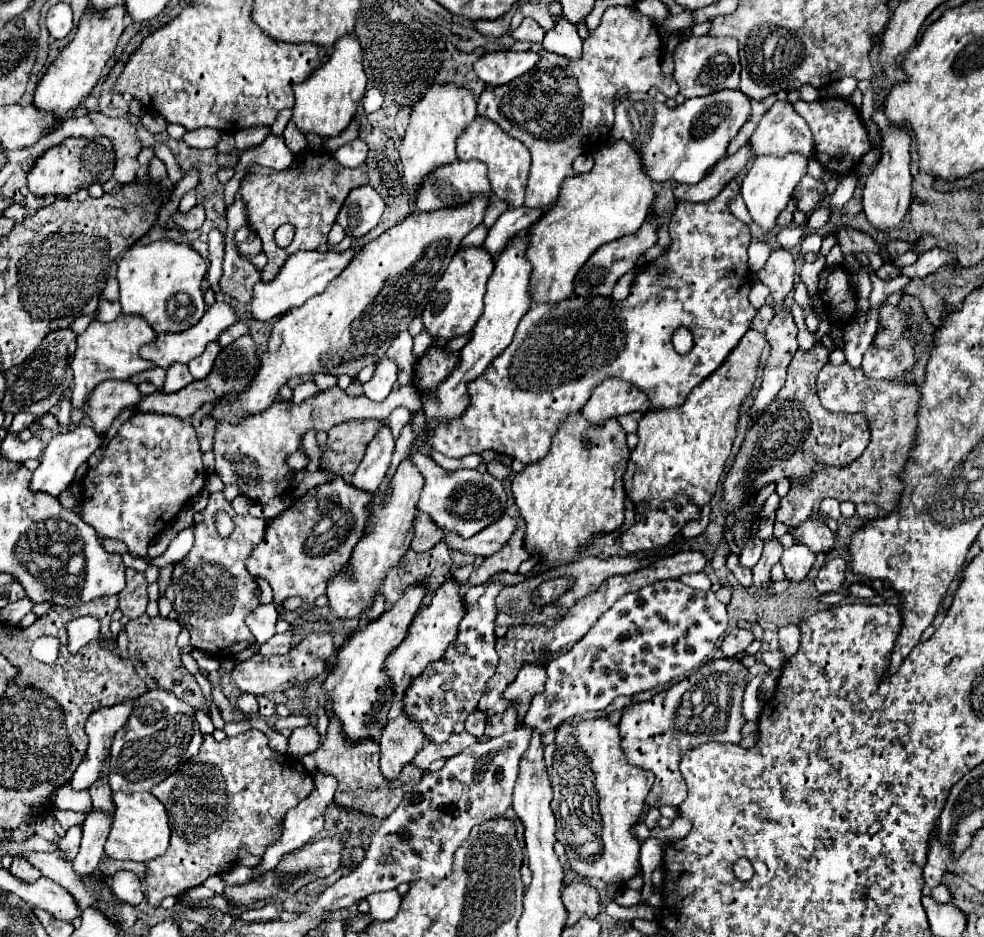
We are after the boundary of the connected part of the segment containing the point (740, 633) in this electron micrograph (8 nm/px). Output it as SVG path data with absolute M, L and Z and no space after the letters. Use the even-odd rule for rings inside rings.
M733 628L733 630L725 636L725 640L723 640L723 644L721 644L721 650L723 650L723 654L725 654L727 658L731 658L731 656L741 654L753 640L755 640L755 636L753 636L751 630Z

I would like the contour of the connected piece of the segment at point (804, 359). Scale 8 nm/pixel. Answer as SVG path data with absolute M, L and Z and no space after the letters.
M821 344L811 350L799 350L789 368L785 386L779 390L777 398L767 406L765 414L757 416L755 424L749 428L739 454L735 456L729 474L723 482L721 512L731 516L731 512L745 506L761 488L767 484L777 484L781 478L809 482L813 476L813 466L849 466L869 444L869 422L861 414L835 414L821 406L815 390L815 380L819 370L827 364L829 350Z

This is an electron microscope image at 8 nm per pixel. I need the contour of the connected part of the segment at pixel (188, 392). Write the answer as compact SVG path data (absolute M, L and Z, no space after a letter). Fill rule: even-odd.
M249 334L239 336L235 342L231 342L229 346L221 348L219 358L213 364L213 370L207 378L191 382L189 386L185 386L183 390L175 392L175 394L149 394L143 396L137 412L159 412L159 414L171 414L171 416L179 416L179 418L189 418L193 416L201 406L205 404L215 404L219 398L233 394L233 392L241 392L249 386L253 374L257 374L257 366L259 366L259 348L253 342L253 338Z

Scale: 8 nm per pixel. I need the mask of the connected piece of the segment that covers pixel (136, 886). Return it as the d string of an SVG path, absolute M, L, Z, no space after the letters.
M117 872L113 876L113 892L123 900L123 902L129 902L133 906L139 906L145 898L143 890L141 890L141 880L137 874L133 872Z

